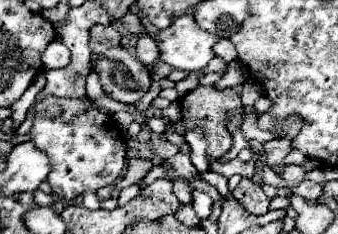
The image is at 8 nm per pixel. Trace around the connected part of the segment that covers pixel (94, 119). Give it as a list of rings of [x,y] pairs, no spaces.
[[[48,96],[40,104],[56,104],[62,108],[62,114],[52,118],[42,114],[46,110],[40,110],[38,106],[40,114],[36,114],[30,130],[30,142],[50,156],[50,174],[46,180],[52,192],[62,200],[74,200],[86,190],[96,192],[98,188],[112,184],[126,162],[126,144],[112,118],[102,114],[90,98]]]

